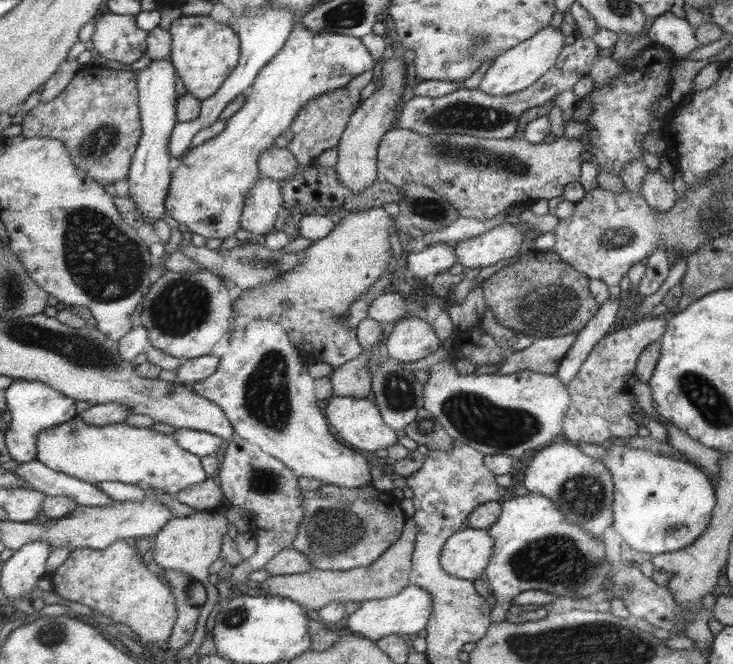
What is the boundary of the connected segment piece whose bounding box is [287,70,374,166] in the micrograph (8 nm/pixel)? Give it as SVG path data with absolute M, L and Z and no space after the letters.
M372 70L359 74L353 78L349 85L332 90L328 94L322 94L315 100L310 100L310 103L306 103L298 111L298 117L294 117L294 124L291 126L294 140L292 144L288 145L287 149L296 156L296 160L300 162L301 166L310 165L322 152L338 146L338 142L341 140L342 133L344 133L350 117L362 104L360 93L372 82L372 78L374 78Z

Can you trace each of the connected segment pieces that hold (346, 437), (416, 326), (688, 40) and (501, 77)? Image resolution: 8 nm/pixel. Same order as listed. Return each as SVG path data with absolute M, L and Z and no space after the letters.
M332 396L325 401L324 408L326 409L326 416L329 418L330 425L334 426L335 432L354 449L368 450L368 452L375 452L380 449L388 449L390 446L399 443L396 432L382 422L380 413L376 404L368 402L368 400L356 400L354 397L346 396Z
M409 316L388 327L389 356L401 362L416 362L434 354L442 345L432 327L428 321Z
M671 11L652 20L646 35L651 42L670 47L670 53L685 58L698 48L695 30L686 19L677 18Z
M547 27L532 38L513 46L502 56L493 60L478 89L483 94L494 97L506 97L529 89L542 76L545 76L550 68L557 64L558 55L560 55L560 50L564 46L562 40L564 40L564 36L558 30L553 27Z

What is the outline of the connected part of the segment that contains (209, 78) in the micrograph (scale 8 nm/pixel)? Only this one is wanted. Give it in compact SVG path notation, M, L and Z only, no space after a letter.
M183 16L173 20L169 30L172 37L171 61L187 92L202 102L211 98L238 66L241 40L226 24L215 22L210 16Z

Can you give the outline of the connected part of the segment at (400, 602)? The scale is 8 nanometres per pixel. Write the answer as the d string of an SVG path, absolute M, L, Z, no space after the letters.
M416 585L406 588L388 598L365 600L353 614L347 616L348 628L354 634L372 639L375 642L390 634L418 634L424 630L434 614L434 600L428 590Z

